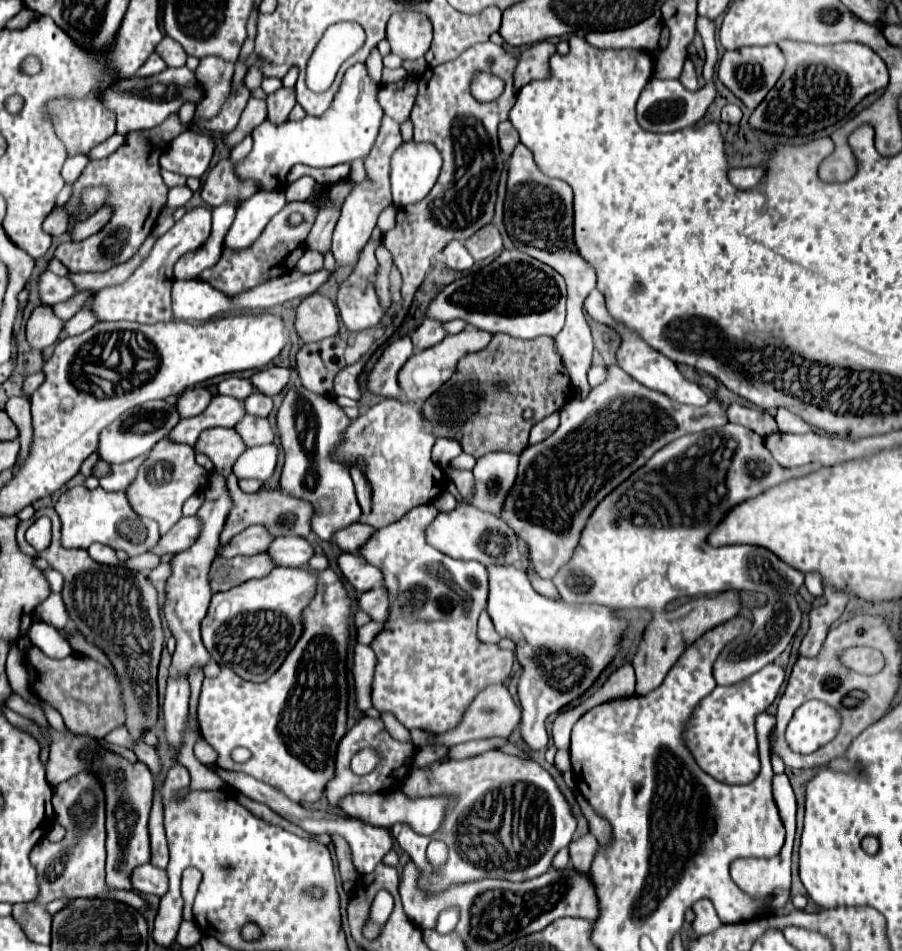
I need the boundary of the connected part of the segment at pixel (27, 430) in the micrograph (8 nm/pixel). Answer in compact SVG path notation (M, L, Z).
M9 398L5 404L5 412L11 416L13 424L19 428L19 442L21 442L21 460L29 454L29 444L31 444L31 436L33 436L33 428L31 428L31 414L29 414L29 400L27 398Z

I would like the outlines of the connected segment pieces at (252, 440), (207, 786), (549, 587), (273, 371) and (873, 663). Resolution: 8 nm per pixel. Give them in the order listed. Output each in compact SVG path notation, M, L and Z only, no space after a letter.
M245 416L241 422L235 424L235 432L241 436L241 440L245 440L245 446L261 446L275 440L273 428L267 418Z
M187 722L187 740L183 740L183 750L179 756L179 762L187 766L187 770L191 772L191 790L221 790L225 788L225 782L213 774L205 764L201 764L195 756L193 756L193 744L195 744L195 730L193 730L193 722Z
M533 576L533 578L531 578L531 584L533 584L533 588L535 588L539 594L549 596L549 598L555 598L555 600L561 600L561 598L559 598L559 592L557 592L557 588L553 586L551 580L541 580L539 576Z
M271 366L271 368L265 368L261 372L255 372L249 380L251 380L255 390L263 392L265 396L275 396L275 394L279 394L287 386L289 374L291 374L289 368Z
M857 648L857 652L843 652L841 662L847 664L849 670L861 674L877 674L883 668L883 656L871 648Z

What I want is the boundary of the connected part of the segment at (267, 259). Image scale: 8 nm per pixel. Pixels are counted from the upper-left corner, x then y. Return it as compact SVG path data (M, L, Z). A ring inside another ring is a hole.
M287 202L285 208L277 212L277 216L273 216L273 220L265 226L265 232L261 232L253 248L245 248L245 252L229 252L229 248L223 248L221 260L213 268L201 272L199 280L209 280L209 284L213 284L213 288L217 288L219 292L229 292L229 296L237 296L237 292L245 292L249 288L255 288L257 284L263 284L265 280L271 280L273 276L281 276L281 272L291 272L297 260L307 250L307 236L315 222L315 214L317 210L307 202ZM293 212L303 214L303 222L299 226L289 226L287 222L287 216ZM281 262L285 262L285 270L273 270Z

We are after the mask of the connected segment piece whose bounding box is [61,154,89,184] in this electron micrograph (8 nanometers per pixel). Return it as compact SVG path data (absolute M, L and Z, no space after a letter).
M73 156L73 158L67 158L67 162L65 162L65 166L63 166L63 172L61 172L61 176L63 176L63 180L65 180L65 184L71 184L71 182L75 182L77 178L79 178L79 172L85 168L89 164L89 158L87 156Z

